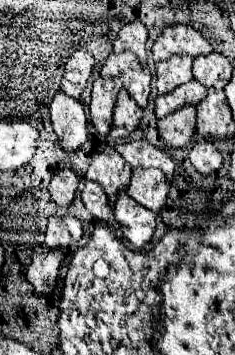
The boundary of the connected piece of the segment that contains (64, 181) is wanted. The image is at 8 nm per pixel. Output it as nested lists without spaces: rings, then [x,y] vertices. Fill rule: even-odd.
[[[61,169],[53,179],[51,179],[51,185],[49,185],[49,193],[51,193],[51,199],[61,205],[61,207],[69,207],[73,197],[75,197],[75,191],[77,191],[77,175],[71,171],[71,169]]]

